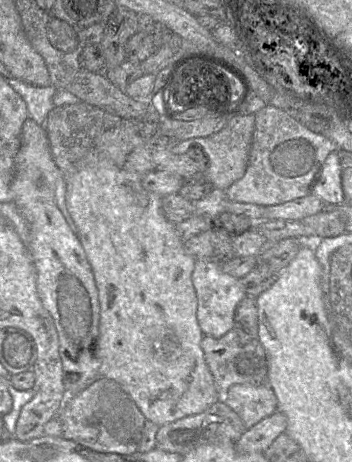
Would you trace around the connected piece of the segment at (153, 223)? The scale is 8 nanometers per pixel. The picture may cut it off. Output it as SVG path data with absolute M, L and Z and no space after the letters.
M88 154L81 161L80 168L66 179L67 207L77 228L77 236L91 265L99 293L100 321L96 356L100 361L100 377L119 383L135 401L145 418L158 426L199 414L221 400L201 348L204 334L197 319L198 300L192 281L196 260L185 251L184 242L179 237L176 225L165 217L162 211L162 198L143 187L141 175L121 169L108 160L100 160L96 154Z

